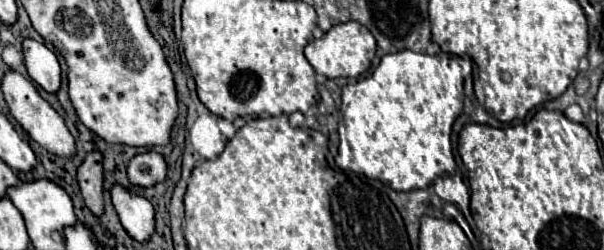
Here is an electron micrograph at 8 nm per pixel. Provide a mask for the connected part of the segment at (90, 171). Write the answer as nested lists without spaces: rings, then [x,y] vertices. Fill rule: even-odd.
[[[99,150],[87,152],[83,164],[77,170],[77,180],[87,208],[95,216],[101,216],[103,214],[103,154]]]

